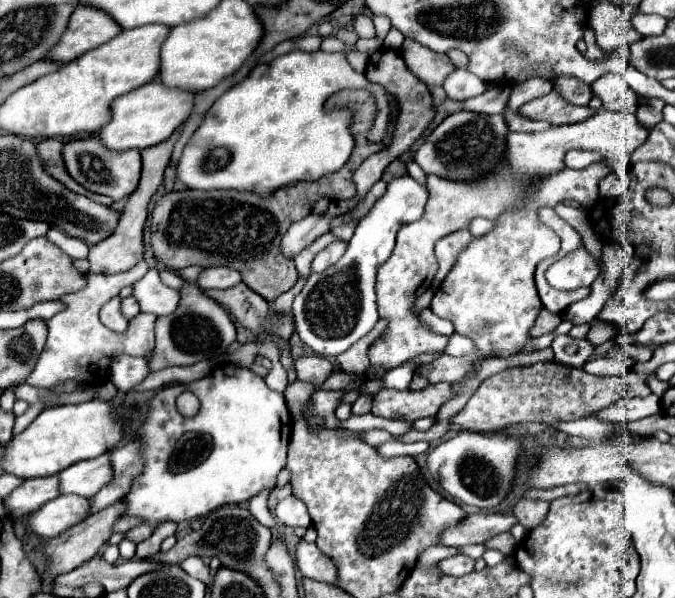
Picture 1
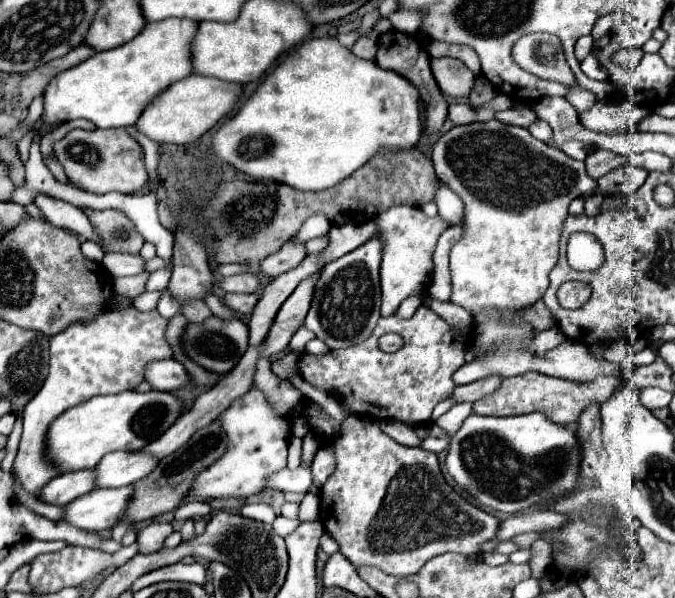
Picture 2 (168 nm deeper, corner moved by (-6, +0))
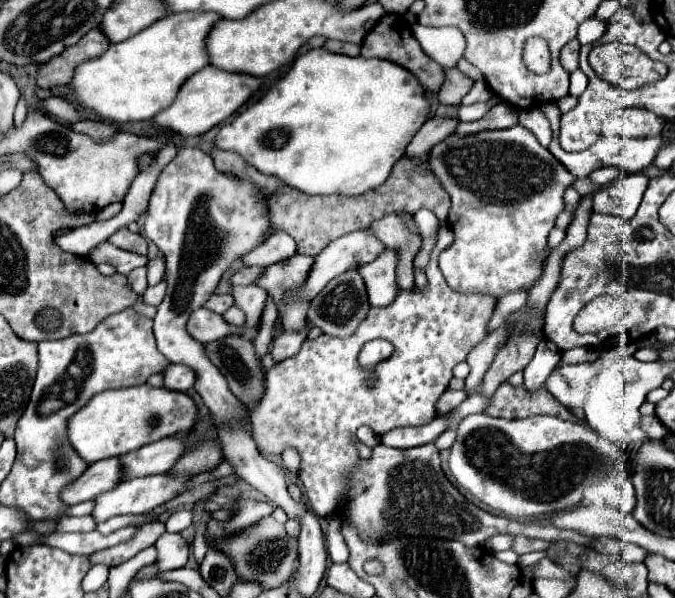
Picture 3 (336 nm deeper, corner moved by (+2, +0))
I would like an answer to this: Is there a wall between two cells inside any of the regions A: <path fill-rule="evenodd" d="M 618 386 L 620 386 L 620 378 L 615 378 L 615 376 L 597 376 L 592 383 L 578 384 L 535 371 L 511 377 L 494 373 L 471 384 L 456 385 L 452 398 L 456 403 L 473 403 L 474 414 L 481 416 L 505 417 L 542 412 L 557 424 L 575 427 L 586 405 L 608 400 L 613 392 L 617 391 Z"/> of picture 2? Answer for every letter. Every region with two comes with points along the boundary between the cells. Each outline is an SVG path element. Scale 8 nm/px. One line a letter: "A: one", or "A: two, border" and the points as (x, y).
A: two, border (504, 377), (496, 390), (480, 397), (473, 403)

